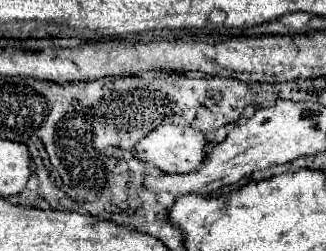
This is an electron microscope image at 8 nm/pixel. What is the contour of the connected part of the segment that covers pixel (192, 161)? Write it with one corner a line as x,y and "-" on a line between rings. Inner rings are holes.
160,125
154,131
150,131
138,145
136,145
136,157
148,163
154,163
164,173
190,173
202,167
206,161
206,147
208,141
202,131
194,127
182,127
182,125

